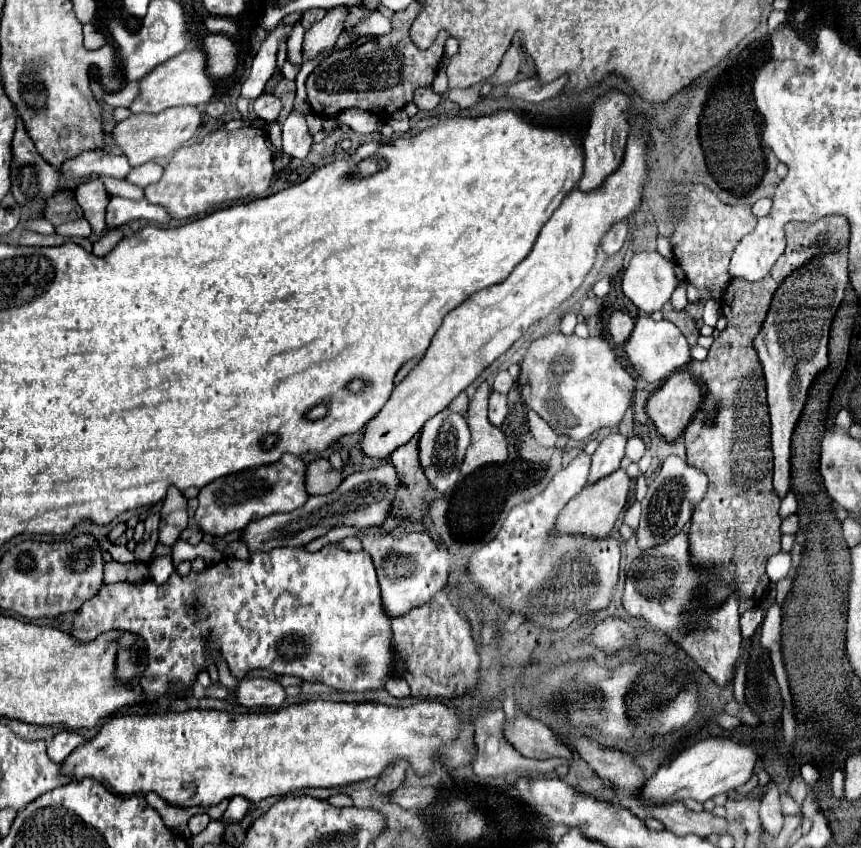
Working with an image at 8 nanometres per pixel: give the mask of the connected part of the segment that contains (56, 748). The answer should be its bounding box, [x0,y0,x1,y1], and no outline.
[48,731,86,763]

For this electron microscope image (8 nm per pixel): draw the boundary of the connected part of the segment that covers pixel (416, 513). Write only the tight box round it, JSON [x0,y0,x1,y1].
[392,433,428,519]

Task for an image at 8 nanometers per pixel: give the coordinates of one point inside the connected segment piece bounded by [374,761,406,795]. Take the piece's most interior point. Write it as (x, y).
(392, 779)

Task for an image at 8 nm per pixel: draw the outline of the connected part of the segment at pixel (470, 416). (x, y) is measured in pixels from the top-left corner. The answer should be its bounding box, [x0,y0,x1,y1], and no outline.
[460,383,508,475]

